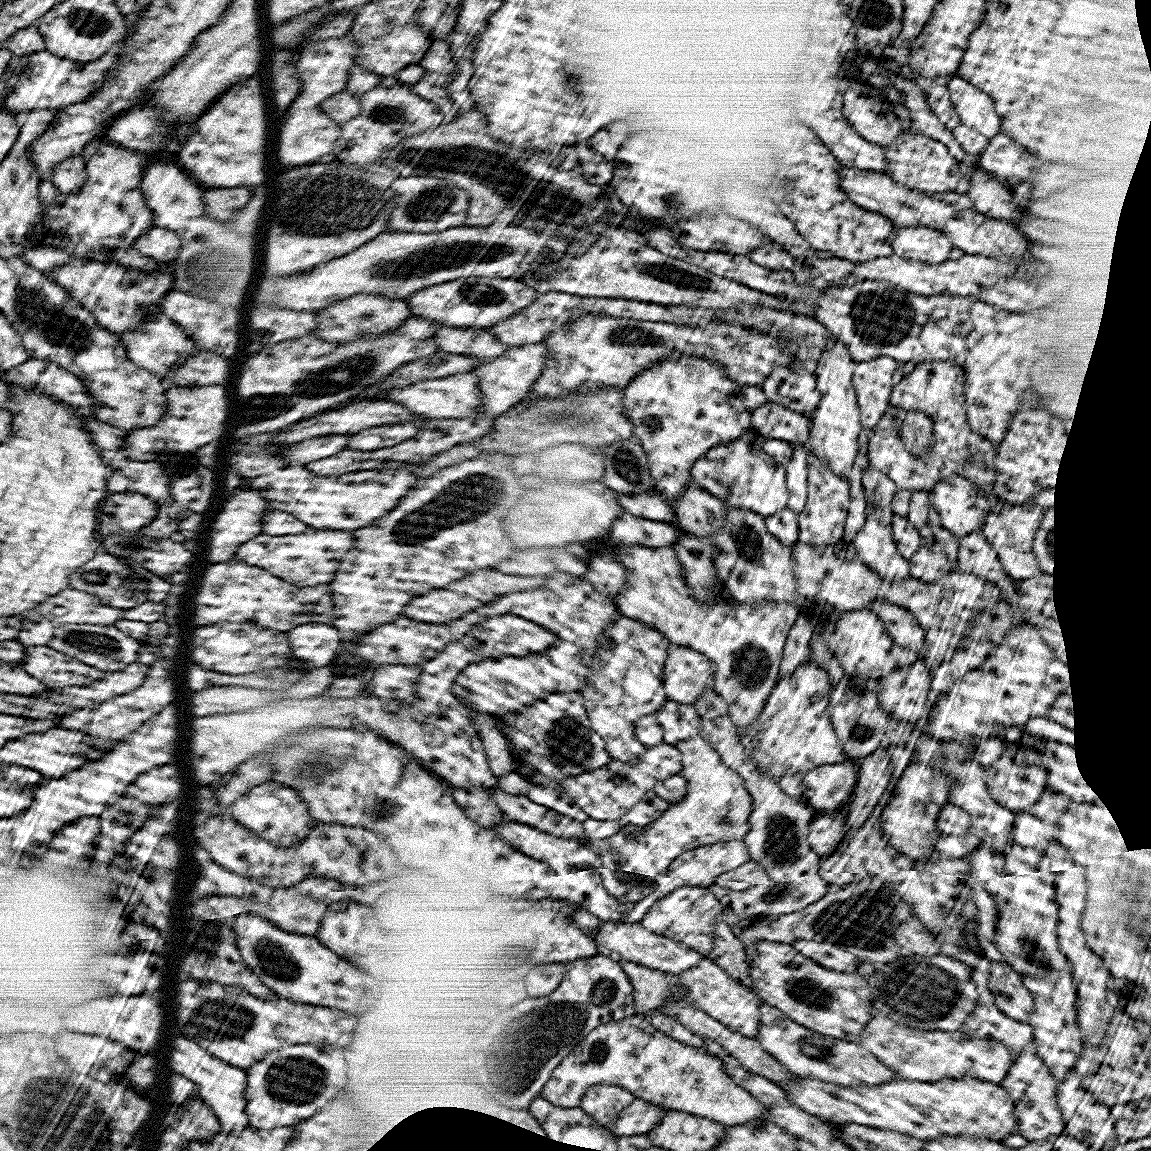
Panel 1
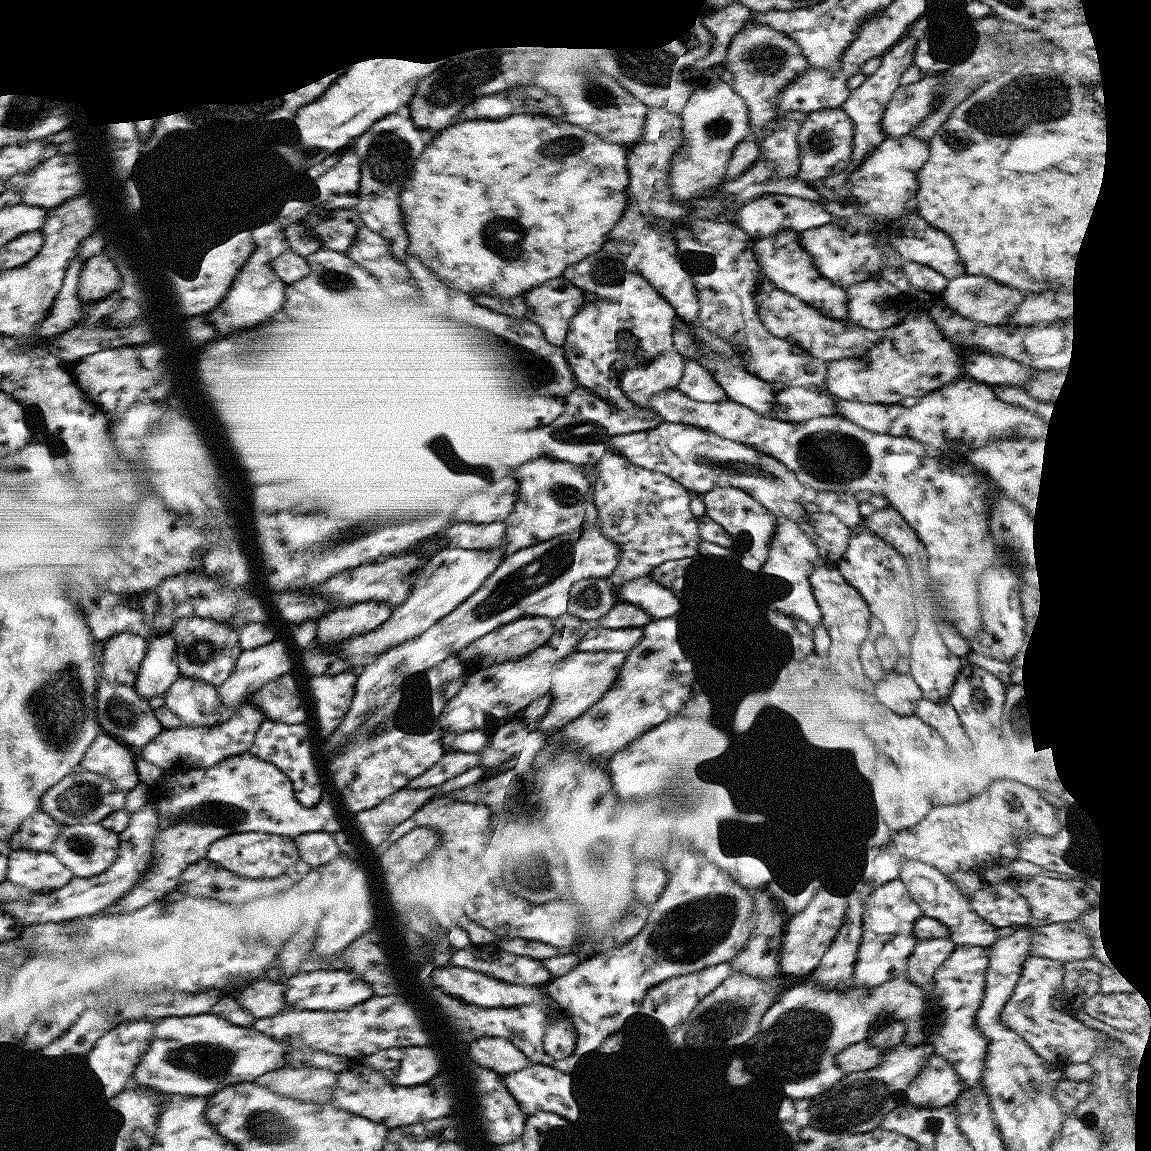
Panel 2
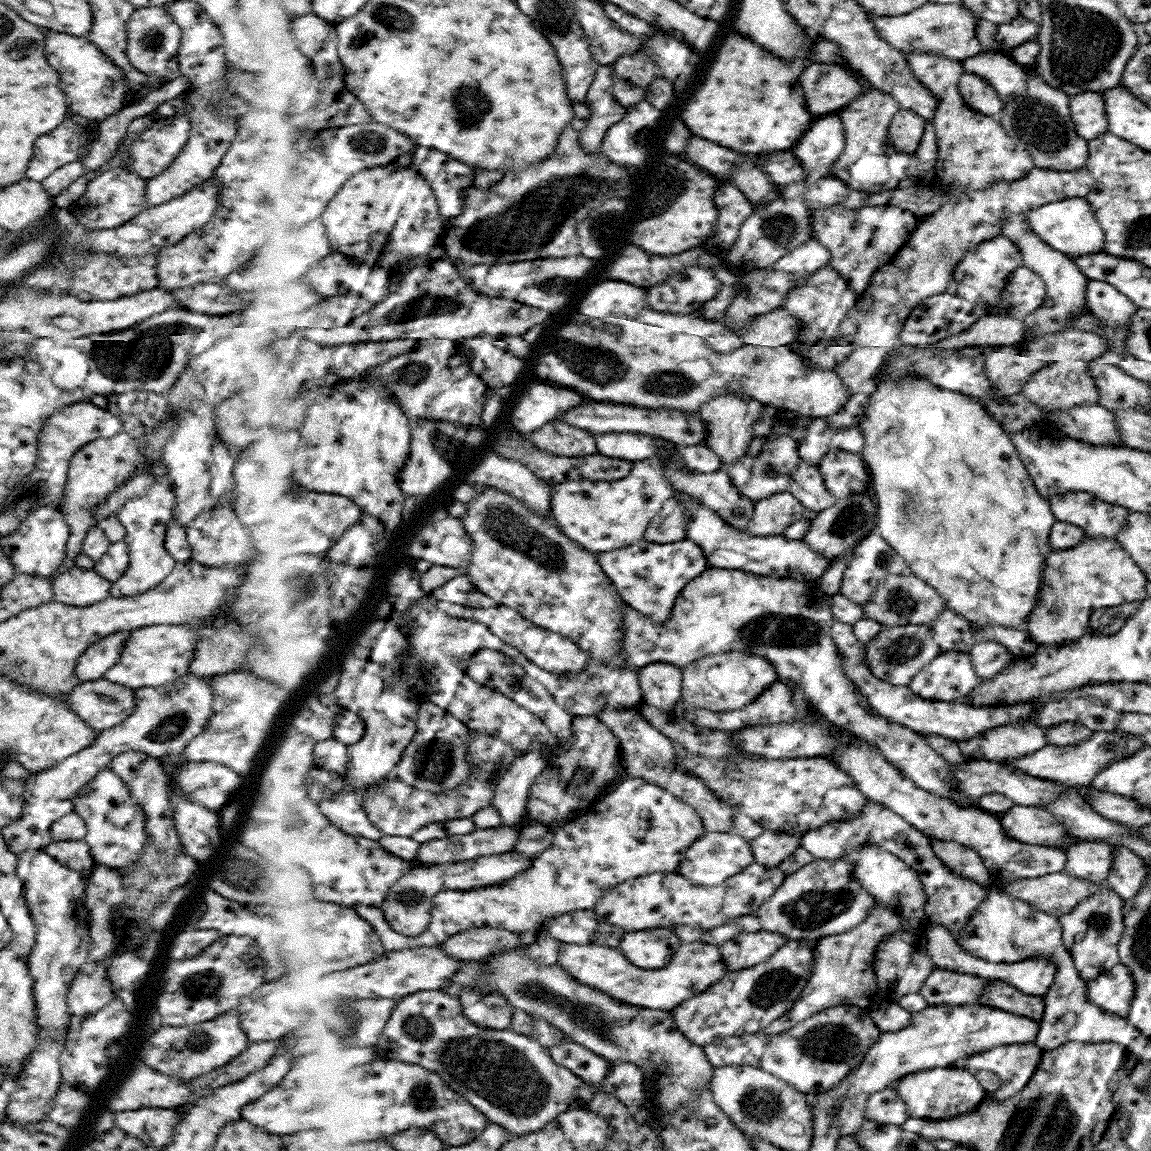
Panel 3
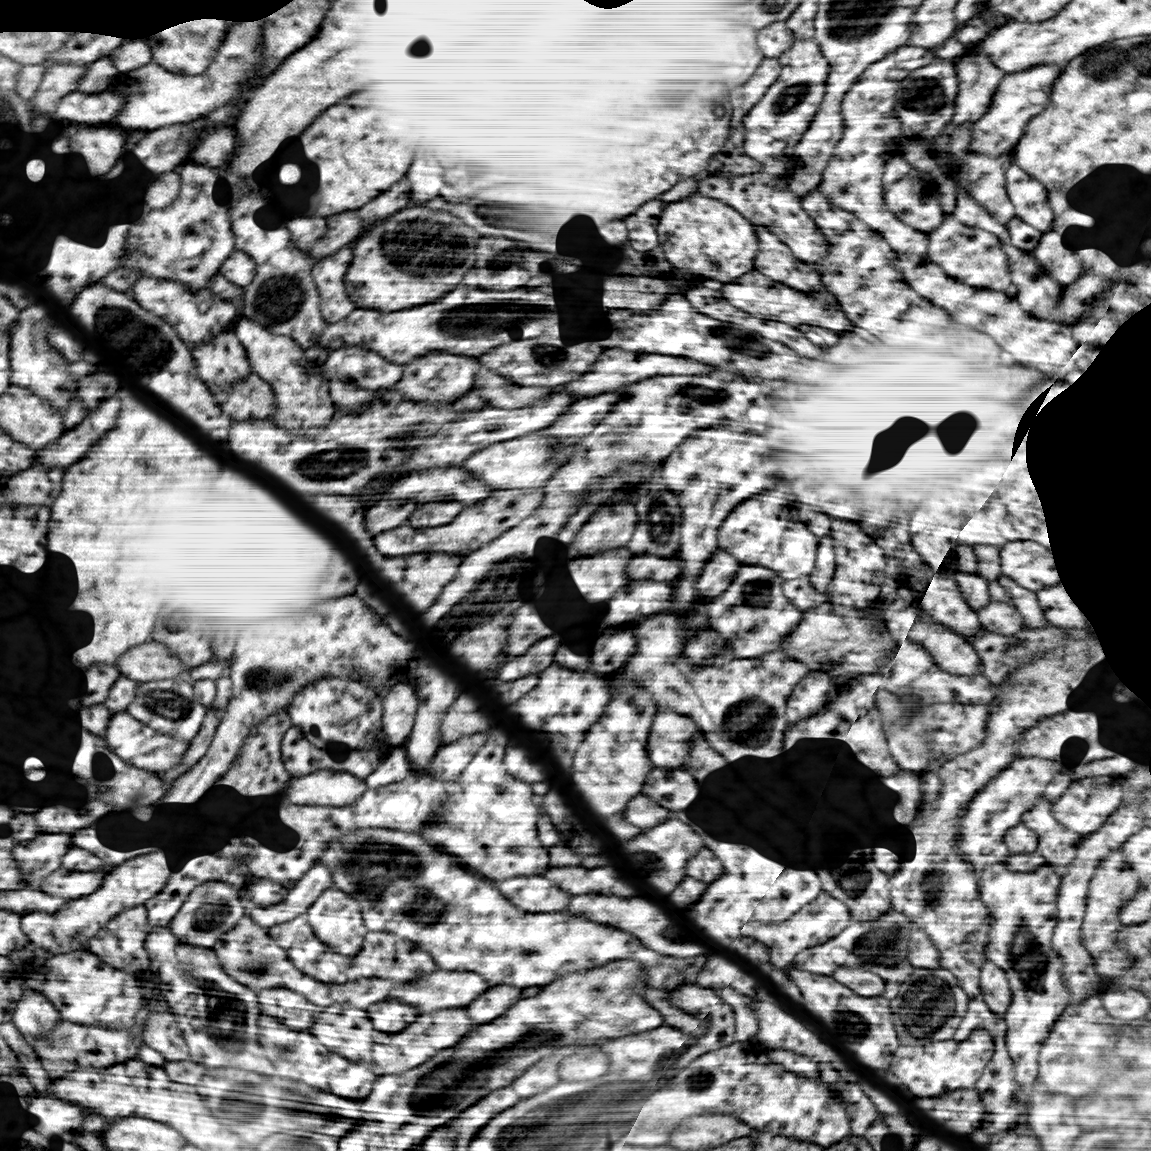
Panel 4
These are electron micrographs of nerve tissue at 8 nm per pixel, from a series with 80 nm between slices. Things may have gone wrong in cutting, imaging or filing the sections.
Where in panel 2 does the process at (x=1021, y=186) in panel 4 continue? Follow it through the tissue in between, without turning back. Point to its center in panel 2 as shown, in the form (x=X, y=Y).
(x=915, y=241)

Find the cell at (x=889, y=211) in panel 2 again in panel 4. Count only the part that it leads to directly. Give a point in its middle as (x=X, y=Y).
(x=1020, y=96)

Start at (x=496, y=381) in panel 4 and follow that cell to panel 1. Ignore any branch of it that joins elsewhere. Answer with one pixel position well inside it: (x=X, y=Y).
(x=474, y=342)

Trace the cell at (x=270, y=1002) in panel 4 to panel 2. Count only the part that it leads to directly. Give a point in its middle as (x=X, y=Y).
(x=313, y=1086)

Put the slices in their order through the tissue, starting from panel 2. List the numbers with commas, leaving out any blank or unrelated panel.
2, 3, 1, 4

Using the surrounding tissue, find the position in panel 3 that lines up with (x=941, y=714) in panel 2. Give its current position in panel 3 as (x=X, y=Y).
(x=25, y=593)

